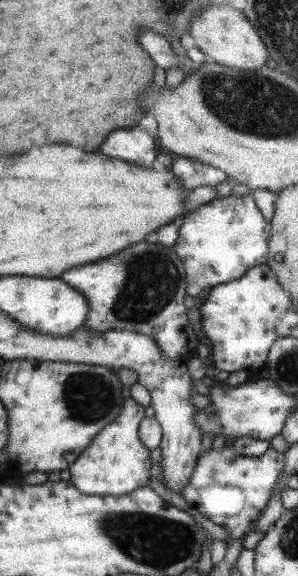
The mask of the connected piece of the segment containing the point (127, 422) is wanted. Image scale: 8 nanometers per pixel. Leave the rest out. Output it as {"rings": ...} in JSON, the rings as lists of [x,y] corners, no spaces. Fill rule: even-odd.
{"rings":[[[131,398],[123,399],[121,413],[97,433],[90,447],[86,447],[86,451],[82,451],[82,455],[76,459],[74,467],[68,467],[70,481],[78,491],[86,495],[121,496],[148,484],[148,448],[137,434],[144,417],[144,407]]]}

